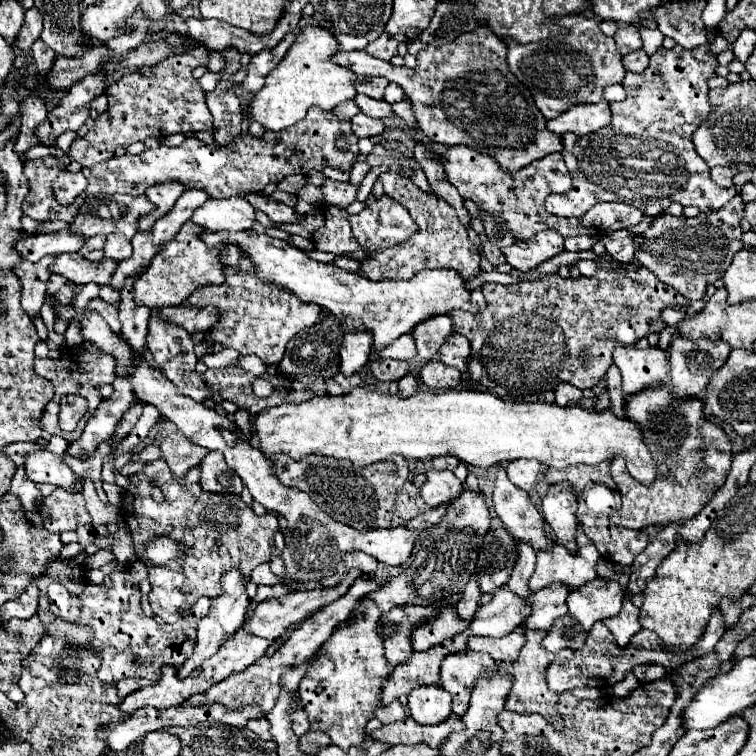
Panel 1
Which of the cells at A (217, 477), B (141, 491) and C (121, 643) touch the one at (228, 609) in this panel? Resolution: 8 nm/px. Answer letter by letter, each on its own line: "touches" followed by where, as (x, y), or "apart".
A: apart
B: touches (223, 574)
C: touches (196, 631)

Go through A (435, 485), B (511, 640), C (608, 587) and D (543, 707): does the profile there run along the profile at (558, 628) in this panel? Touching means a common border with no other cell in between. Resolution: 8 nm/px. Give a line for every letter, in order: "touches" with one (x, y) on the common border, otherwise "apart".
A: apart
B: apart
C: touches (577, 622)
D: touches (552, 651)

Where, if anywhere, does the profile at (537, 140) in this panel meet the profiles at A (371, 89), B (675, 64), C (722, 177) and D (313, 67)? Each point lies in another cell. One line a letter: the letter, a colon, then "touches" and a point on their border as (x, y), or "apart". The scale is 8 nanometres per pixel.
A: touches (381, 76)
B: touches (561, 143)
C: apart
D: touches (347, 67)

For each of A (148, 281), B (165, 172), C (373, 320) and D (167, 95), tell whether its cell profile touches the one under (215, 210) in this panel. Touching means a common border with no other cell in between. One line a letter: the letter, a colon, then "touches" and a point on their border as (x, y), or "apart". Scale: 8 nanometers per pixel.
A: touches (196, 224)
B: touches (226, 197)
C: touches (227, 231)
D: apart

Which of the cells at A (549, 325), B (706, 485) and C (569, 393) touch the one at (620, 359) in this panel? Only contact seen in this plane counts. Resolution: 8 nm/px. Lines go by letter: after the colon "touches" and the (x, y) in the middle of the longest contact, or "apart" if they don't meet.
A: touches (618, 346)
B: touches (646, 388)
C: apart

